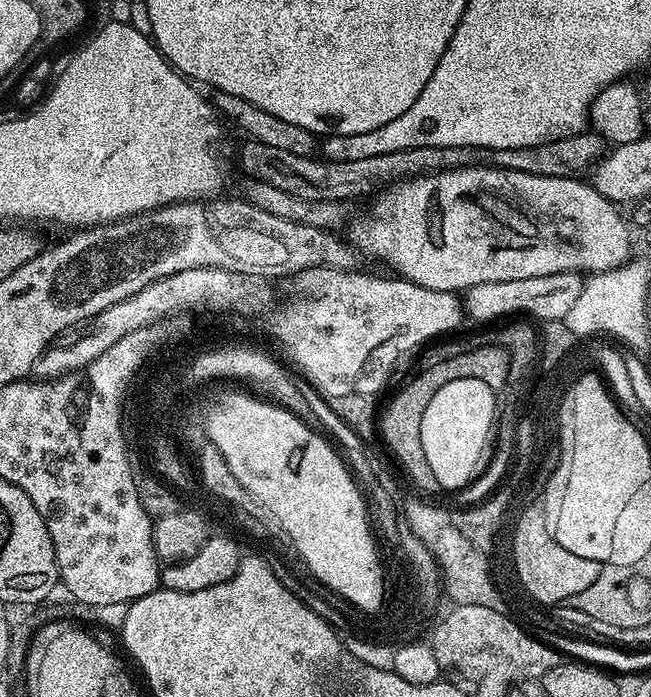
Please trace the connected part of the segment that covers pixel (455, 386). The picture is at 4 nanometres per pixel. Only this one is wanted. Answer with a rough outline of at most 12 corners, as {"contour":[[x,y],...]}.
{"contour":[[458,378],[430,398],[426,462],[441,489],[473,483],[495,393]]}

